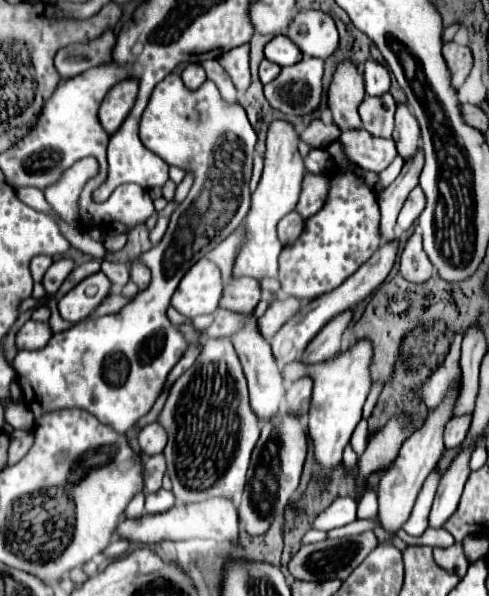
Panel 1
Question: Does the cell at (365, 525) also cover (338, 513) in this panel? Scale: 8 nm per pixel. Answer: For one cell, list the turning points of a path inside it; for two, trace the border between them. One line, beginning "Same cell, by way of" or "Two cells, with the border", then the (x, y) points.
Two cells, with the border (328, 532), (336, 528), (346, 526), (354, 522), (356, 519)

